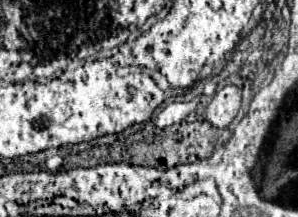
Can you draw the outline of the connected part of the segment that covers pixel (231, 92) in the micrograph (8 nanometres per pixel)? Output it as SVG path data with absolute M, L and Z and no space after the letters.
M225 86L213 96L207 108L207 120L217 128L227 128L237 116L239 106L241 106L241 90L237 86Z

